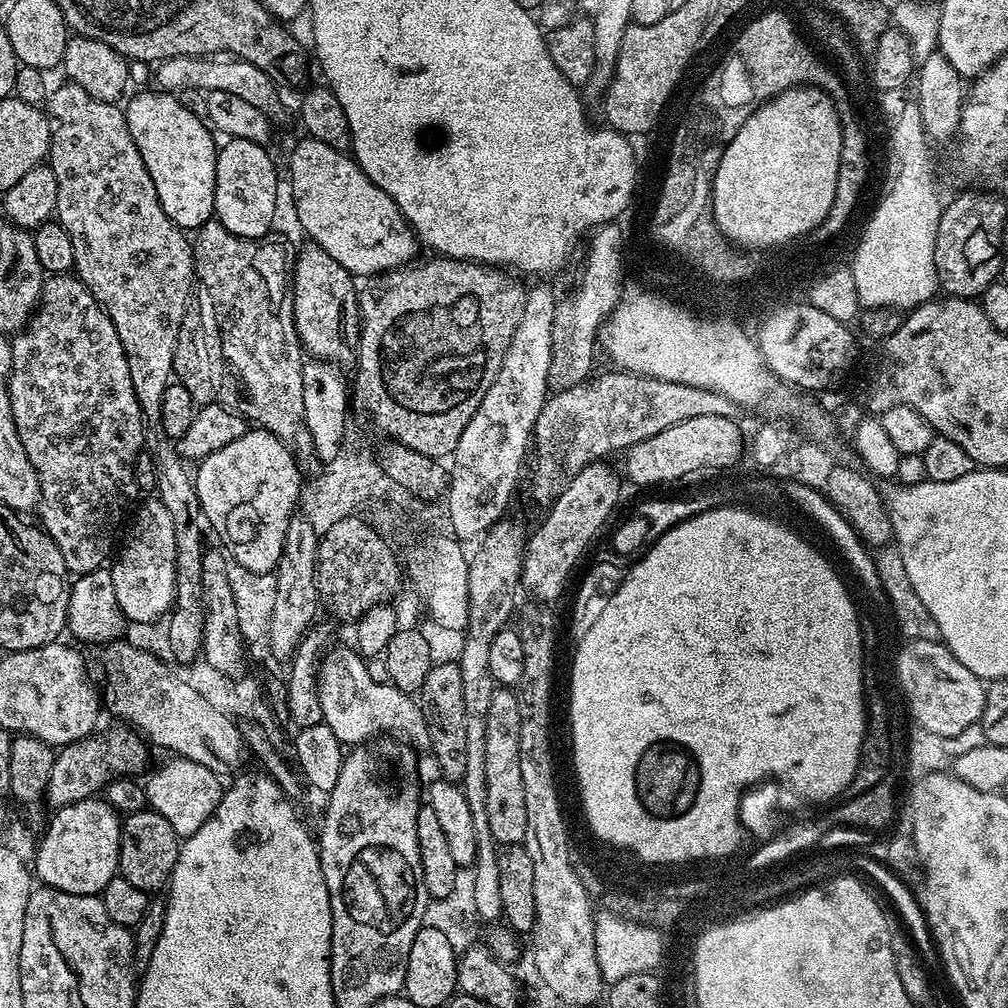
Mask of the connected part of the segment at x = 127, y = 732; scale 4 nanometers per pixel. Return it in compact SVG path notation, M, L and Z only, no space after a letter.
M116 727L120 728L108 728L104 733L101 731L87 739L75 740L72 744L63 745L56 752L46 793L49 809L64 808L67 804L95 797L99 788L100 791L107 789L113 780L135 777L135 772L143 773L149 767L147 764L150 748L144 737L135 728Z

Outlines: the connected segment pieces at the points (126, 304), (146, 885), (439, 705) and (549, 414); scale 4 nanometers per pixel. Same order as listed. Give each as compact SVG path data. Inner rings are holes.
M63 83L57 88L53 87L46 97L46 115L52 135L47 163L54 170L54 178L58 178L58 202L54 216L70 238L70 246L74 250L75 275L87 286L88 292L94 294L110 322L114 322L114 330L118 330L118 338L124 347L127 365L130 366L135 397L143 414L144 448L152 458L156 477L156 494L174 523L176 600L167 621L168 644L173 656L180 663L188 664L199 659L204 643L202 558L205 551L202 546L202 528L198 524L201 524L202 513L193 475L190 470L186 470L187 465L177 452L175 443L162 430L161 408L162 394L173 375L176 343L182 335L183 328L180 327L184 324L184 307L188 304L188 296L190 300L194 292L192 244L189 237L188 240L184 237L187 236L185 229L174 223L166 210L162 210L162 202L158 202L158 190L154 190L154 178L150 178L150 170L146 170L146 162L142 162L142 154L138 154L134 138L130 138L124 108L86 94L82 86Z
M151 810L127 813L120 825L119 875L124 876L126 882L138 886L138 890L155 894L163 884L165 887L171 881L181 843L181 837L177 836L174 826L170 826L162 814Z
M433 663L426 682L422 682L418 693L418 703L424 712L425 722L429 726L431 753L436 754L439 775L453 782L463 781L466 774L466 701L463 699L462 670L459 663Z
M623 370L611 371L551 393L539 411L533 432L530 494L543 506L551 505L568 481L582 469L607 459L612 452L627 451L630 446L689 418L709 414L734 418L740 410L732 399L716 391L637 376Z

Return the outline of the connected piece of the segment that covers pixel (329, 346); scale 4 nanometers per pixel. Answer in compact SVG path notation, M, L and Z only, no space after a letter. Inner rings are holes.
M309 243L299 249L300 257L290 272L292 309L296 332L309 357L321 360L351 361L360 343L360 302L358 284L346 266L338 266L326 250Z

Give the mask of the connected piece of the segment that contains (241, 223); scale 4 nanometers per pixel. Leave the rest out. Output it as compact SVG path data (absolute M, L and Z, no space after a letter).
M225 139L216 153L214 174L214 216L230 234L243 240L267 237L274 218L276 191L279 186L276 164L263 144L253 141Z

